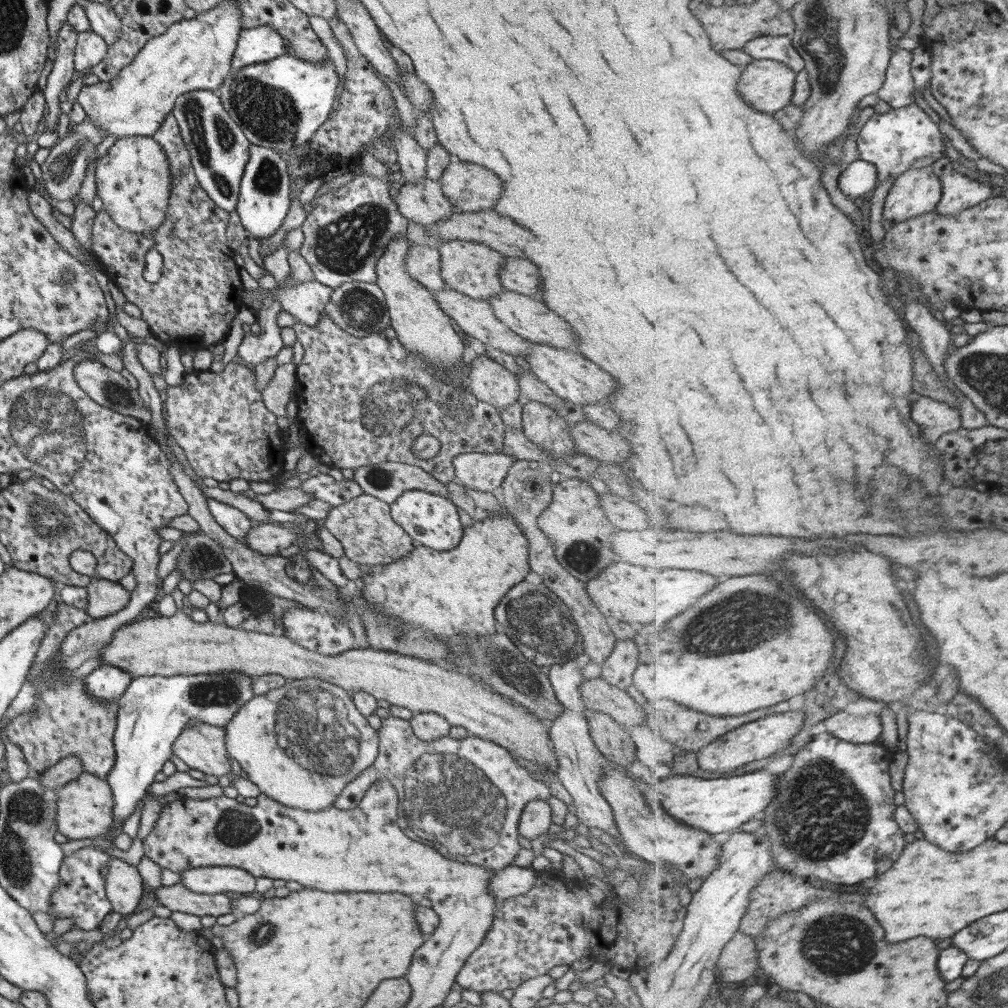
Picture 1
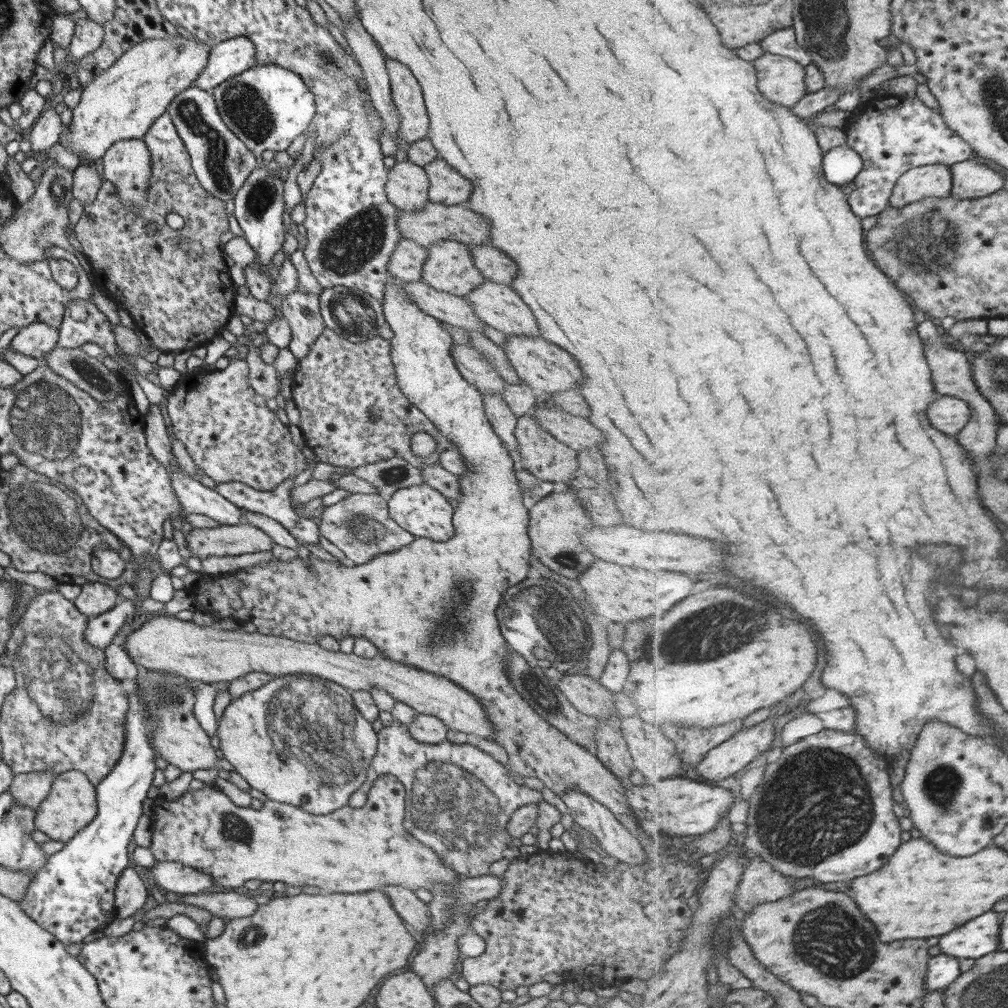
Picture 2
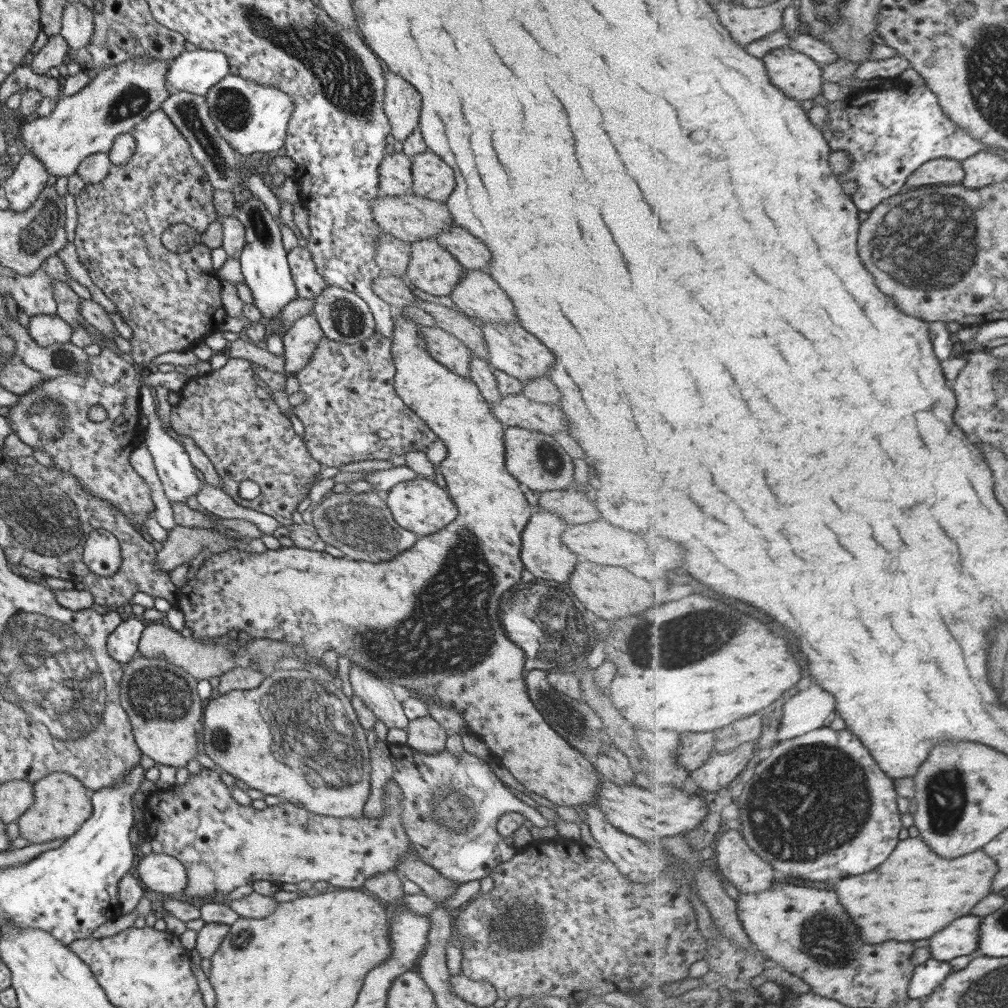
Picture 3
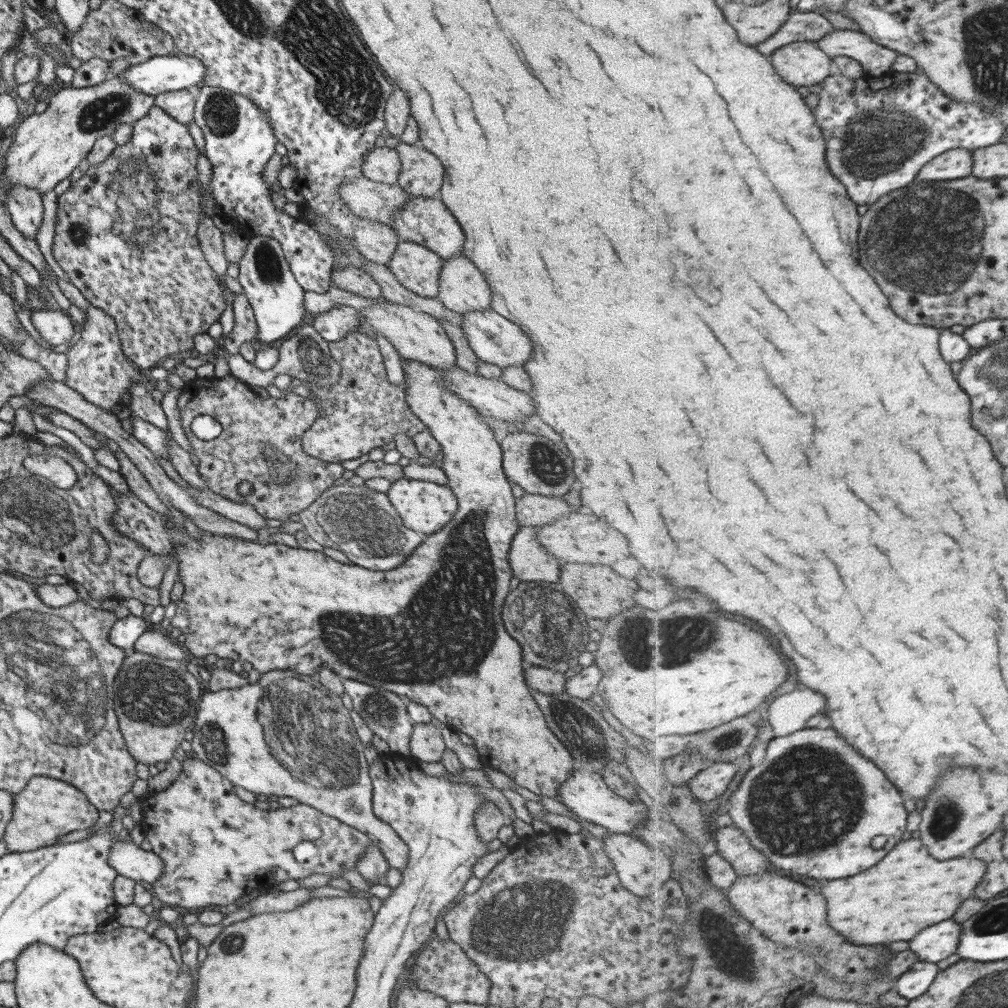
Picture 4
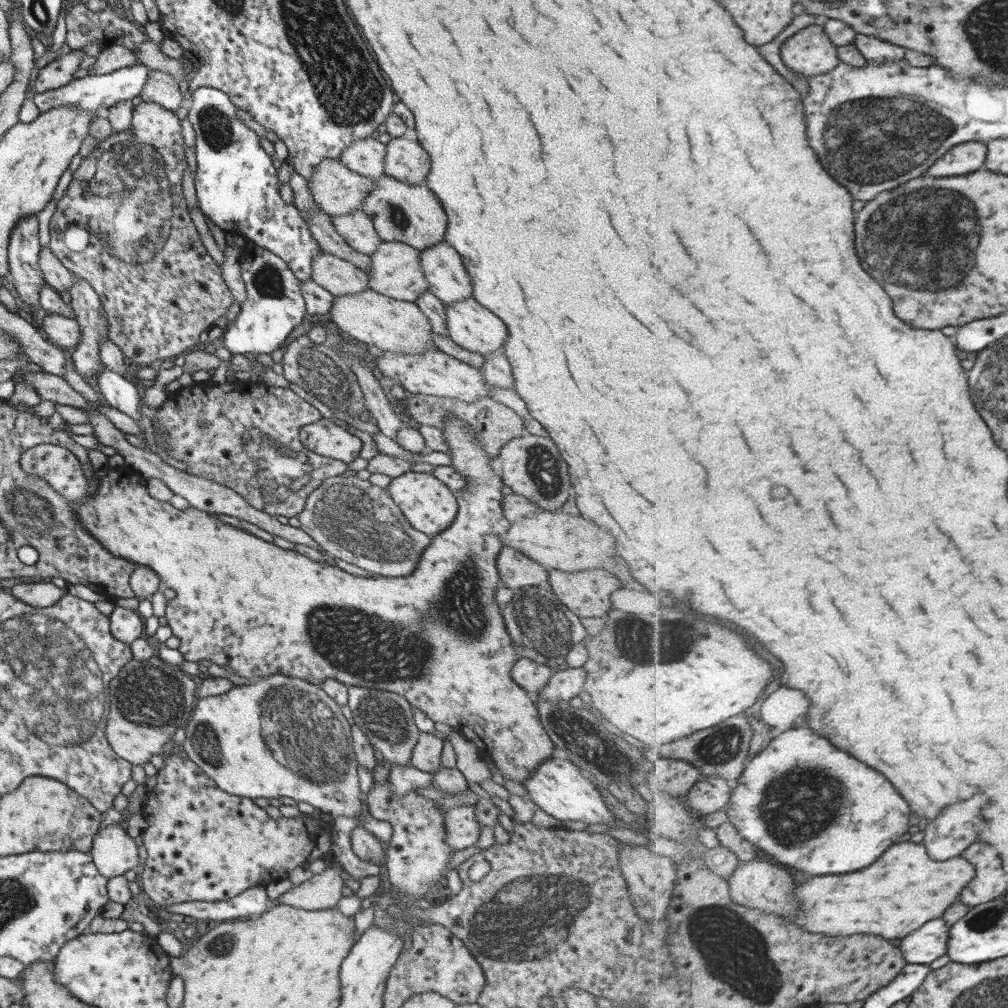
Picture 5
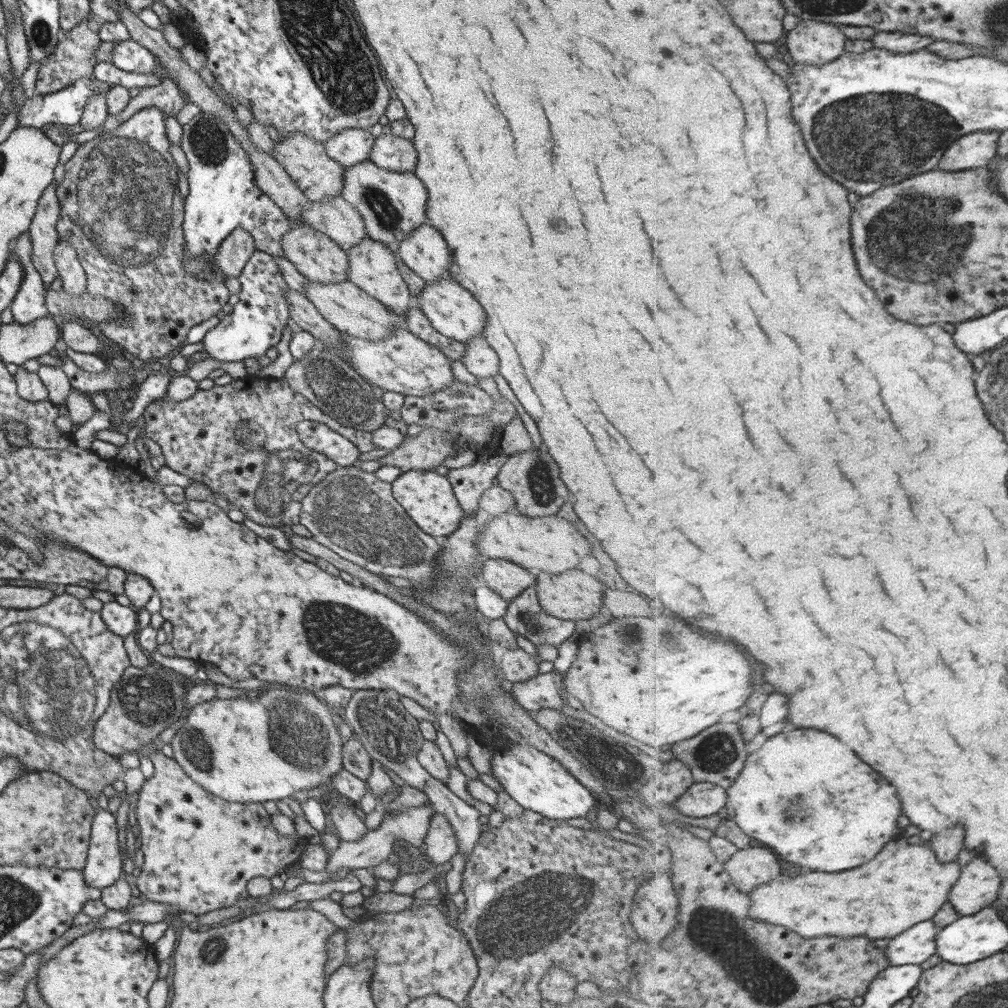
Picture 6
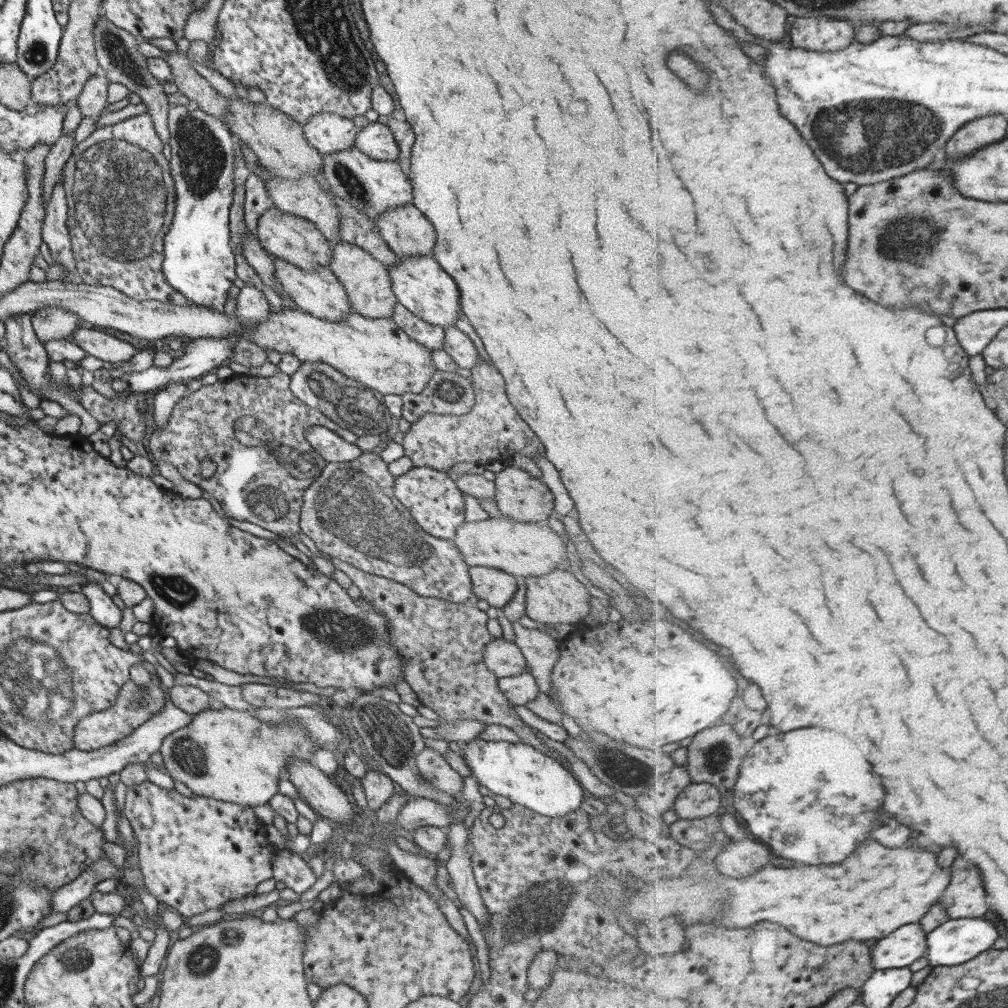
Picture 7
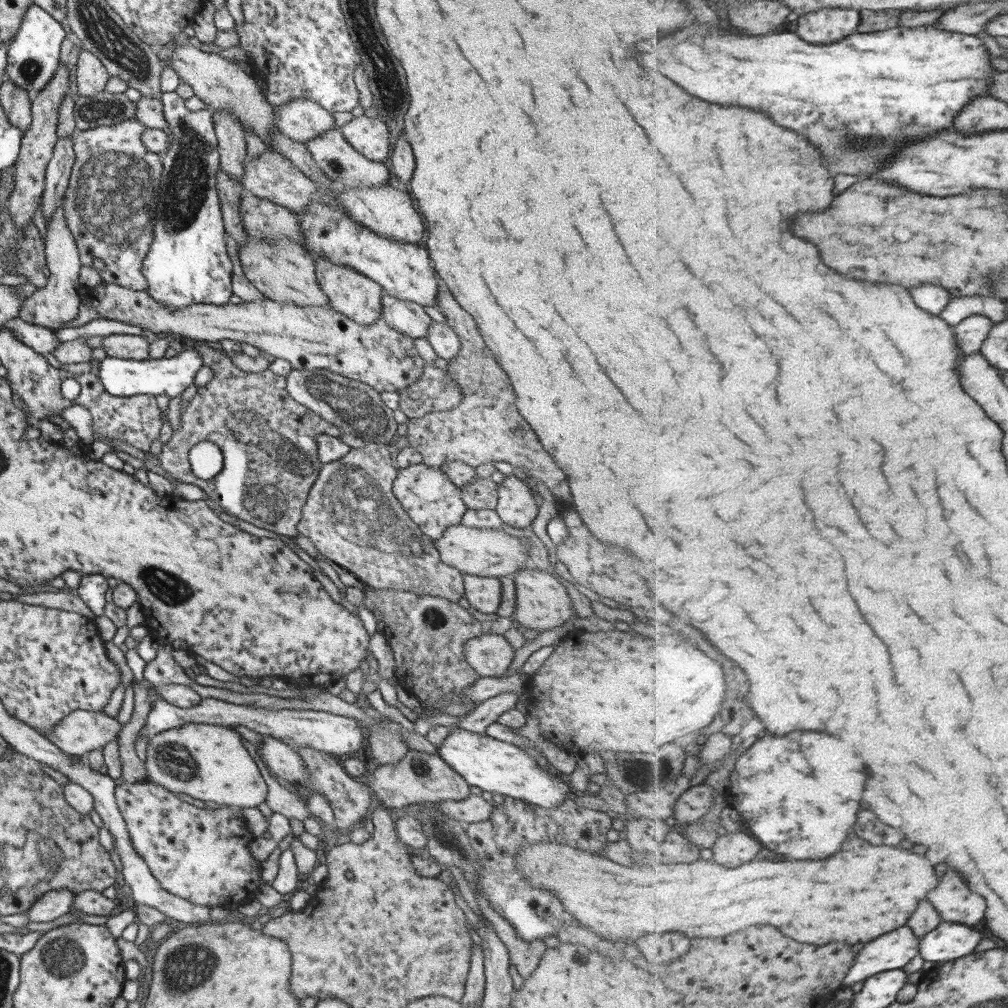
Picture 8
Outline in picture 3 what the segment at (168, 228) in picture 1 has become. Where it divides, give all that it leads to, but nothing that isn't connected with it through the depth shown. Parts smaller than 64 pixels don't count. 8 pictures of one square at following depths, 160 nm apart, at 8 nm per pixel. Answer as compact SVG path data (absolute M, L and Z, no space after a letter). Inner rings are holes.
M159 108L151 112L141 123L130 132L131 136L136 142L135 152L131 158L121 165L111 165L108 173L103 180L95 184L85 184L83 189L79 191L79 195L74 197L76 204L77 222L74 230L73 246L76 248L79 262L87 269L87 274L91 282L103 294L113 302L117 313L125 322L125 325L131 329L132 335L129 340L131 350L129 352L128 360L136 367L146 368L151 364L153 358L160 356L166 352L178 352L191 349L198 341L205 337L205 334L216 330L223 322L226 312L222 307L220 299L220 288L222 284L216 277L217 273L211 267L211 249L205 244L198 243L191 247L188 251L183 253L173 253L165 249L159 242L159 236L165 228L171 224L187 224L196 230L199 234L205 232L205 229L211 222L219 220L217 212L213 209L211 203L211 195L213 188L209 184L205 171L197 164L197 161L191 156L187 141L181 136L181 133L175 128L175 125L169 121L169 118Z

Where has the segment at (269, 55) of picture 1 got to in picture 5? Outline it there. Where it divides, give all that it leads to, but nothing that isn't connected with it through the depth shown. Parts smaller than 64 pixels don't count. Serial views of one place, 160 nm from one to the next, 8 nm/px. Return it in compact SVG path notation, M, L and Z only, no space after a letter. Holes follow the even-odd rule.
M137 63L133 66L114 70L109 74L85 75L71 80L65 86L34 93L32 101L38 108L39 114L61 105L75 105L84 111L105 111L120 100L131 100L133 97L138 96L144 87L143 84L145 84L148 74L150 74L150 69L142 63Z

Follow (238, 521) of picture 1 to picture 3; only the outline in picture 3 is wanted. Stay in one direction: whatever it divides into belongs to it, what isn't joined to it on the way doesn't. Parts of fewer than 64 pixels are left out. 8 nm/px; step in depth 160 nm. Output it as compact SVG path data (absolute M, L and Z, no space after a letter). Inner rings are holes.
M146 386L139 389L138 406L142 415L147 419L146 426L141 430L142 441L153 459L153 466L161 482L165 498L170 502L186 502L189 496L196 496L202 488L202 482L194 474L194 467L190 464L185 449L175 440L171 439L161 428L161 423L153 405L153 392Z

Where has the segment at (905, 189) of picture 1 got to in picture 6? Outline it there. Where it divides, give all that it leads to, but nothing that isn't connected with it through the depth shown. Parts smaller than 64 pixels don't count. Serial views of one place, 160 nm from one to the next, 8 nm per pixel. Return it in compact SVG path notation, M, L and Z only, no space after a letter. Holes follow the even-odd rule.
M979 130L956 139L939 161L939 168L947 172L988 168L997 157L1000 136L999 131Z

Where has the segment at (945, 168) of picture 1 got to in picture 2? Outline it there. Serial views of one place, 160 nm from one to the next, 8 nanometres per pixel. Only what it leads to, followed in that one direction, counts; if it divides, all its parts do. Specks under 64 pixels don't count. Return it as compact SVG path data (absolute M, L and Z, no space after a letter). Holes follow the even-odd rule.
M973 158L950 165L954 173L955 198L979 199L1001 191L1005 186L1005 178L991 170L989 166L973 162Z

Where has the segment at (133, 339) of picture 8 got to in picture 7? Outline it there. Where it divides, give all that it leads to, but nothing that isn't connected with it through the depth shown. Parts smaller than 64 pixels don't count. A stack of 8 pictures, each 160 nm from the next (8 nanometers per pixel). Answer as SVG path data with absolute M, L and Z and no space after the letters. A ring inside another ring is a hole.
M77 328L72 333L75 345L85 351L86 355L93 356L103 362L120 364L131 360L138 347L135 343L128 344L113 336L98 332L95 328Z

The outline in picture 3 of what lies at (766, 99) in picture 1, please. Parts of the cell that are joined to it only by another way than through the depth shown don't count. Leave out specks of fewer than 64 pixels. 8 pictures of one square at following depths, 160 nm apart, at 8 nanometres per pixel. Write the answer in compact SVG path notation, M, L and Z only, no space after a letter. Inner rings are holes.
M789 45L773 49L763 58L770 79L787 96L809 100L823 90L823 69L818 61Z

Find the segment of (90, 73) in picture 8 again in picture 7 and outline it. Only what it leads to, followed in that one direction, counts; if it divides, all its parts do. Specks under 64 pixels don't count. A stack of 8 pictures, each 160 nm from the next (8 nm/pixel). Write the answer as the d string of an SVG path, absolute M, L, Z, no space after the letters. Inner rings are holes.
M103 72L90 76L82 86L81 92L76 96L76 106L83 117L97 117L106 106L106 90L109 79Z

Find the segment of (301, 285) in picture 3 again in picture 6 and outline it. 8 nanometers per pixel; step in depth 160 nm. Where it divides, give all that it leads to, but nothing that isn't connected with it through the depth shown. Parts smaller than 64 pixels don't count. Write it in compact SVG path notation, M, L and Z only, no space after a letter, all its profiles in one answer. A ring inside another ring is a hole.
M199 112L182 126L181 144L188 162L186 173L188 193L184 202L184 215L182 220L182 269L196 279L211 280L215 275L225 280L224 274L218 270L214 254L219 243L235 228L244 228L251 236L255 250L261 250L271 256L284 258L281 246L281 237L290 230L290 224L284 212L260 189L254 182L254 168L250 165L248 154L242 150L237 139L231 134L228 126L213 114Z

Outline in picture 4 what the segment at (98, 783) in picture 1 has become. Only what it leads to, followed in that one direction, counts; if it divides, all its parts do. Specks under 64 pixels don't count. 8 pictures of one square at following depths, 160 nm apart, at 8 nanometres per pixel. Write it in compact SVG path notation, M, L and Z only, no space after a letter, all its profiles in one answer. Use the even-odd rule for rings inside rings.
M31 777L13 796L11 819L4 829L2 841L7 852L29 852L43 846L52 846L75 830L93 828L99 818L97 810L84 794L62 780L49 777Z

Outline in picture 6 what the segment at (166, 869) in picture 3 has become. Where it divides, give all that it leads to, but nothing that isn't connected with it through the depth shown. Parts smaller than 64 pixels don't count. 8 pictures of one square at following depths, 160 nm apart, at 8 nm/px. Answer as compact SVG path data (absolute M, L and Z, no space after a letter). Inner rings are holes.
M97 808L91 820L86 862L81 878L87 886L105 888L121 876L122 864L115 818L107 810Z

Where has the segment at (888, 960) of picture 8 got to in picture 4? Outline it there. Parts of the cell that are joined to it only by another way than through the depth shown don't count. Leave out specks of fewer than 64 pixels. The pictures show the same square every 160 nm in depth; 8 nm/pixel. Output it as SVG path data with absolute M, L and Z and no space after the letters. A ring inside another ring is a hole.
M955 920L935 924L925 928L915 940L909 942L908 949L918 954L921 961L938 963L953 956L962 944L963 926Z

